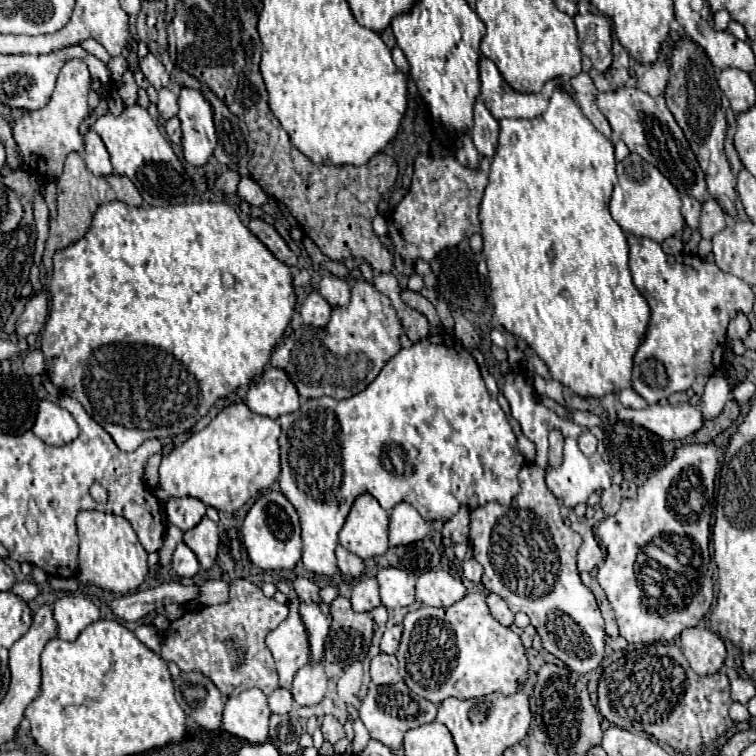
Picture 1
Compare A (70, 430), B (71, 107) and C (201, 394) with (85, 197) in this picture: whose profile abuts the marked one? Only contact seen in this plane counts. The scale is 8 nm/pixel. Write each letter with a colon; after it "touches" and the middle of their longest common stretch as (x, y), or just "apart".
A: apart
B: touches (65, 160)
C: touches (91, 225)

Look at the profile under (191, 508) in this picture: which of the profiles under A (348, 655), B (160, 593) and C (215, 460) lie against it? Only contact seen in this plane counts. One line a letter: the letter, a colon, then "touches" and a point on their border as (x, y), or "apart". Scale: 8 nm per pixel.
A: apart
B: apart
C: touches (188, 496)

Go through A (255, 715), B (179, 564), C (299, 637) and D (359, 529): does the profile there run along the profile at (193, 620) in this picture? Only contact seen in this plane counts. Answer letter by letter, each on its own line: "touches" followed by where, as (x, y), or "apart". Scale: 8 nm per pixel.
A: touches (248, 689)
B: apart
C: touches (269, 649)
D: apart

